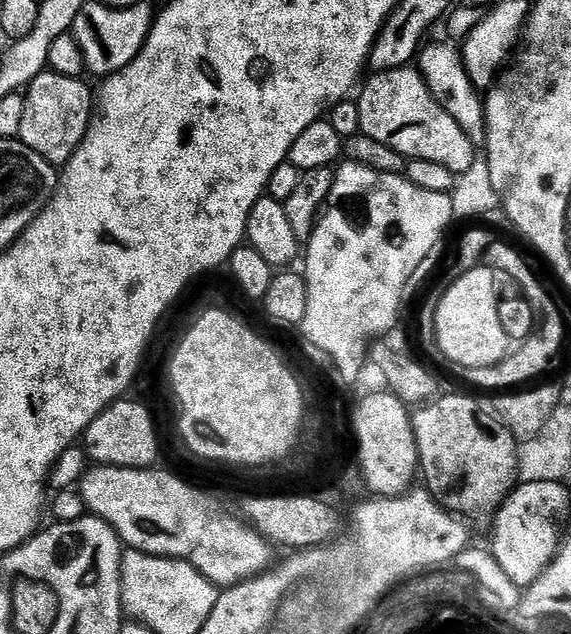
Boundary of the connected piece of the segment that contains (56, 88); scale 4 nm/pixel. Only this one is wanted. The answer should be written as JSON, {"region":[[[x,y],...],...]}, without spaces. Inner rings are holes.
{"region":[[[52,70],[39,73],[24,93],[25,109],[23,126],[19,139],[28,148],[35,150],[54,166],[63,166],[79,150],[83,138],[93,121],[95,111],[95,92],[85,85],[84,79],[76,76],[64,76]]]}

